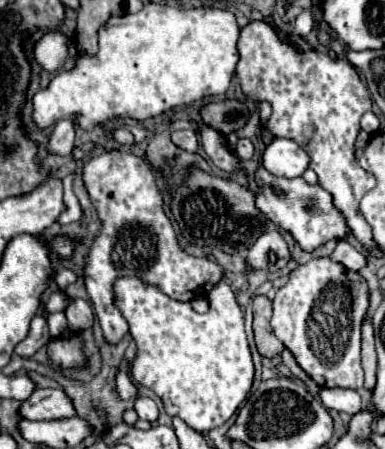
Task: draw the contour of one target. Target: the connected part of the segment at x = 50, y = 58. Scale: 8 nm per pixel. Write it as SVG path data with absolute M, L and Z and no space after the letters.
M49 32L43 36L43 40L33 48L33 56L45 70L55 72L63 66L63 62L69 56L67 38L61 32Z

